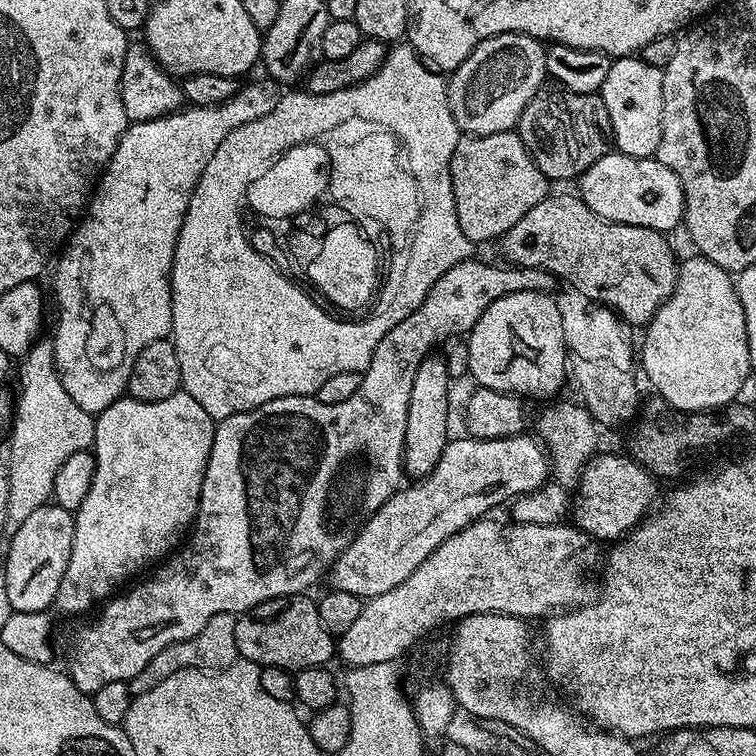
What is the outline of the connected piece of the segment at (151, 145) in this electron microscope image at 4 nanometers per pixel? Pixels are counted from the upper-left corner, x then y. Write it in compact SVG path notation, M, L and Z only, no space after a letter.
M271 78L256 80L253 84L237 87L237 90L230 99L221 104L211 104L210 106L184 106L179 112L171 112L160 118L147 120L146 122L129 123L128 129L120 136L118 146L114 154L108 159L106 171L97 179L94 191L86 205L86 211L82 219L77 223L73 233L66 241L66 247L59 253L56 264L56 277L52 284L56 287L56 308L60 311L60 321L56 324L56 337L52 340L51 363L60 376L62 386L66 386L66 394L82 406L82 410L93 414L99 414L106 410L115 400L121 399L125 395L128 379L134 370L134 362L150 342L158 342L165 339L172 331L172 263L174 263L174 250L178 246L178 234L182 230L182 222L186 218L186 210L190 206L190 198L198 186L198 178L202 170L206 170L206 162L218 150L222 138L230 134L232 127L246 122L254 122L257 118L263 118L265 114L270 114L274 106L278 106L282 95L282 88L277 81Z

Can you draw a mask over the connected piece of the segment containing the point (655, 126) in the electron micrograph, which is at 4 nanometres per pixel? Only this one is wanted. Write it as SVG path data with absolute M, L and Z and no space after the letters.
M639 55L622 56L613 59L610 66L610 74L606 74L606 82L602 82L599 96L606 106L606 114L610 114L611 143L615 151L633 156L634 158L655 157L658 150L658 142L662 142L662 78L661 69L650 66L641 60Z

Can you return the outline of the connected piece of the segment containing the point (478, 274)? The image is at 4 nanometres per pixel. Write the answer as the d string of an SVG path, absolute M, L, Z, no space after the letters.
M479 258L463 260L458 262L458 266L450 266L450 270L446 270L446 274L442 274L442 278L438 278L438 282L434 282L434 286L430 288L430 294L426 294L422 306L418 306L418 310L414 310L414 314L402 318L402 322L398 322L398 326L391 328L386 334L386 338L382 338L382 342L378 342L378 346L374 350L374 358L370 358L370 366L364 369L360 377L358 391L351 398L346 398L346 402L326 406L322 402L318 402L315 396L283 396L282 398L274 398L249 412L239 412L230 418L219 421L216 424L214 446L210 446L206 474L202 478L200 501L198 502L194 527L187 537L187 540L189 539L188 545L186 545L186 540L183 547L173 551L163 561L160 567L164 568L157 567L155 569L157 572L149 580L142 581L129 596L113 595L99 609L99 612L101 611L100 621L97 624L84 624L73 634L72 641L68 644L66 671L74 682L74 686L78 686L78 690L91 694L102 690L102 686L108 685L109 682L122 682L123 680L131 682L139 672L146 670L146 662L150 662L150 658L154 658L154 654L166 650L166 646L194 638L206 627L210 618L214 618L214 614L226 614L227 612L243 614L249 612L254 606L258 606L262 602L270 602L274 598L307 593L312 590L308 588L314 587L323 576L325 579L329 575L333 562L352 545L352 539L356 537L360 525L368 517L373 516L401 487L400 476L405 475L404 439L406 438L406 410L410 410L410 390L414 387L414 374L418 374L418 366L427 356L433 355L435 348L432 347L435 344L436 347L443 345L446 340L460 338L471 332L473 326L478 322L478 318L482 318L486 306L490 306L490 302L494 302L506 294L514 294L515 292L551 293L552 287L557 287L556 277L551 276L541 268L503 267L498 268L494 264L483 264Z

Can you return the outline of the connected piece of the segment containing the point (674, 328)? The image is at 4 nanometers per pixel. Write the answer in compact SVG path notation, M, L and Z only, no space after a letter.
M692 254L688 261L681 263L676 269L676 285L666 298L663 306L656 311L654 318L643 329L644 345L640 344L638 348L638 360L642 365L644 363L644 372L648 375L648 380L653 384L655 395L658 395L667 402L671 408L677 408L680 412L710 412L723 409L725 406L733 403L736 396L744 388L744 383L748 380L748 371L753 371L754 365L750 362L750 350L748 349L748 339L746 338L746 314L742 310L742 302L736 293L736 281L733 273L727 272L722 266L710 262L706 257L699 254Z

